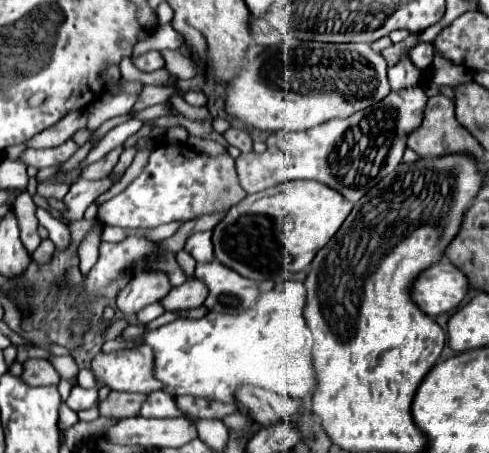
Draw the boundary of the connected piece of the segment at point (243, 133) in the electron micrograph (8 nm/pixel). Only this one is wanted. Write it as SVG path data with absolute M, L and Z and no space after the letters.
M232 127L223 136L230 145L238 147L242 153L250 153L252 151L252 135L250 135L248 129L236 129L236 127Z

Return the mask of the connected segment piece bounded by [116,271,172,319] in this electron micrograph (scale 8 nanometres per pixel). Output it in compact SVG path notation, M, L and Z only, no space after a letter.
M146 271L128 281L128 287L124 287L124 291L116 297L116 305L128 319L142 307L160 301L168 295L168 289L172 289L172 283L164 271Z

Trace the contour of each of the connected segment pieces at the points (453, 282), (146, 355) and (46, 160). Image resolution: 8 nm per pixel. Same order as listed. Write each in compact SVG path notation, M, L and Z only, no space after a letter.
M444 261L424 269L412 283L414 303L428 315L436 317L454 311L466 295L468 281L452 263Z
M148 345L100 353L92 361L92 373L114 391L152 393L164 389L164 383L154 377L152 349Z
M68 139L66 143L52 147L52 149L28 149L20 159L26 165L48 167L48 165L58 165L58 163L68 161L76 153L76 149L78 149L78 145L72 139Z

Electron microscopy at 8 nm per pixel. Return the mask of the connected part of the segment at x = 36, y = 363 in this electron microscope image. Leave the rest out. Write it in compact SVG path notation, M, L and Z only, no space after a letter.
M28 359L22 363L22 379L24 383L38 387L38 385L58 385L60 375L46 359Z

